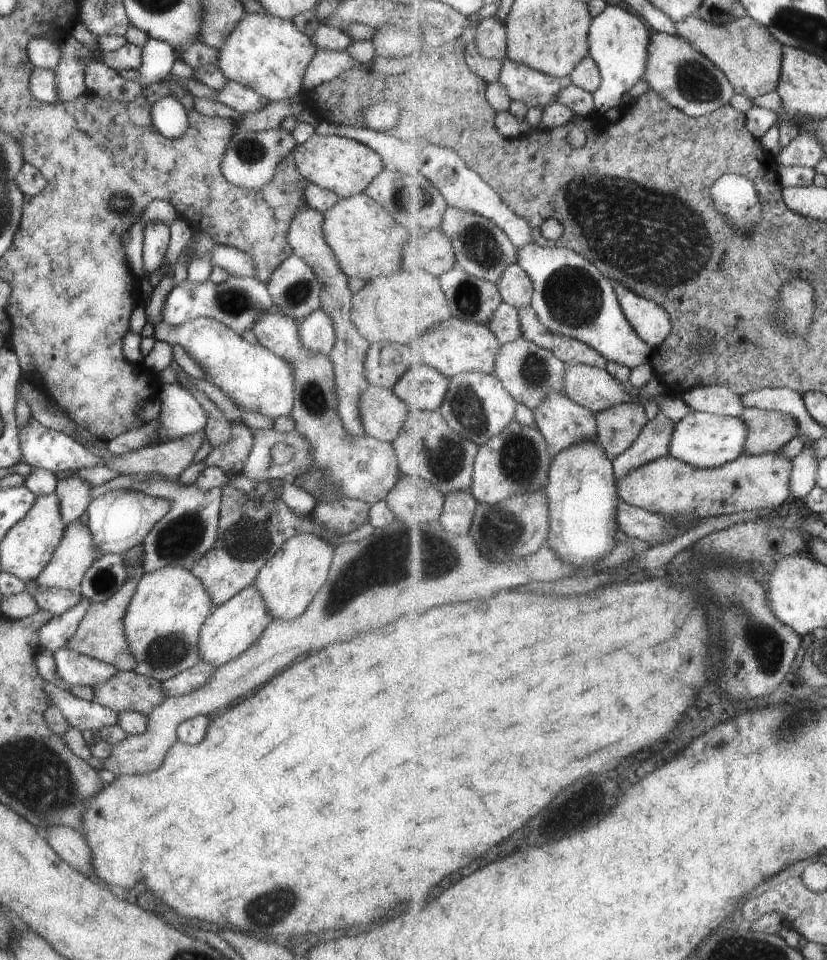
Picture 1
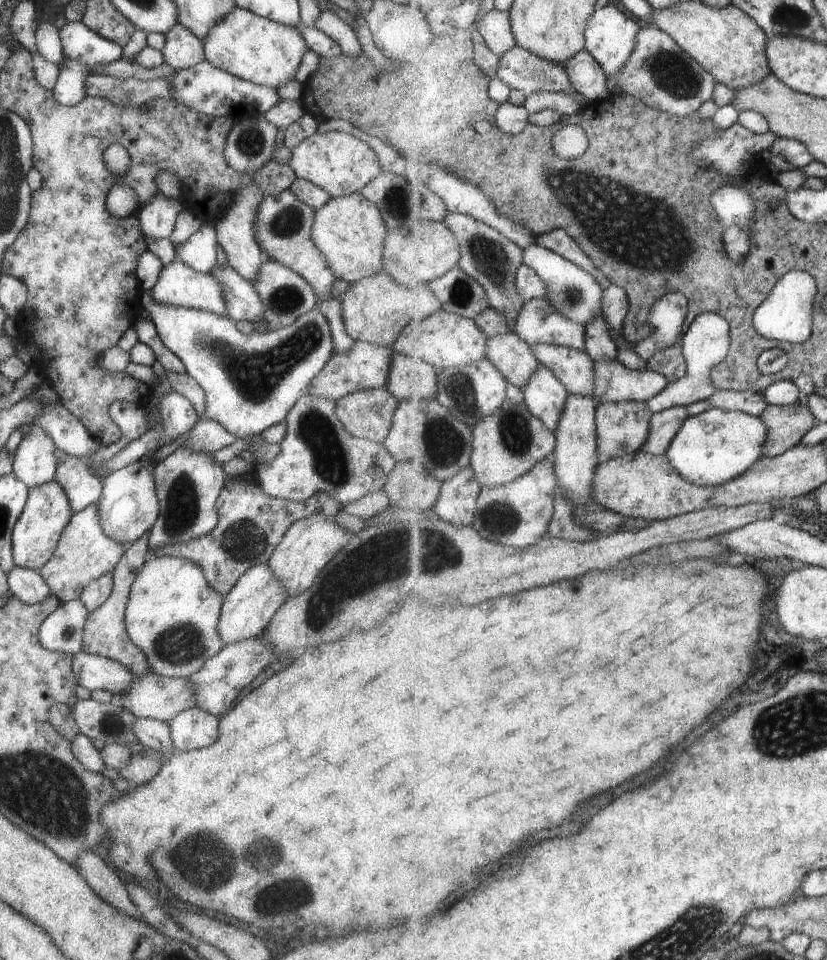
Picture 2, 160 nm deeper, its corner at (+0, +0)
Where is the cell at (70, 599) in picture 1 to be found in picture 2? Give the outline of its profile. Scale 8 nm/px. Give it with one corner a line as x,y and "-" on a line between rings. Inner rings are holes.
13,565
6,574
6,583
9,594
28,605
51,595
40,572
35,569

